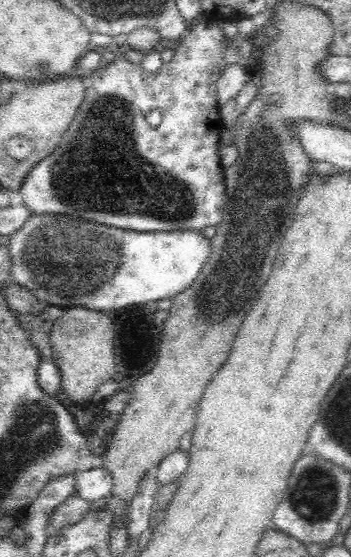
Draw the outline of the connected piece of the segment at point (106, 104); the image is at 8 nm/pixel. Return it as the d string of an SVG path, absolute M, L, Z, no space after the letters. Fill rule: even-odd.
M198 17L196 22L190 26L186 35L181 39L180 43L175 47L175 53L173 58L168 62L162 64L162 67L155 74L147 74L142 69L142 64L134 64L128 59L124 58L122 54L117 54L111 56L109 60L109 64L107 67L100 68L94 72L91 72L85 75L87 80L87 88L85 91L84 99L82 100L81 106L77 111L76 117L74 117L74 121L68 126L68 131L66 131L66 135L62 137L62 143L56 147L56 151L52 151L48 157L44 157L42 161L38 161L28 171L28 175L26 179L24 179L24 183L20 185L20 193L22 193L22 197L24 200L24 205L32 214L66 214L66 215L74 215L74 217L84 217L84 219L88 219L88 221L94 221L94 223L102 223L102 225L108 225L108 227L118 227L118 229L130 229L130 231L178 231L181 229L191 229L192 231L202 231L204 227L214 227L214 225L218 225L222 220L222 213L224 206L226 205L227 195L226 195L226 186L224 183L224 166L220 162L220 154L218 154L219 149L221 148L220 144L220 135L222 135L222 129L226 128L226 125L222 123L222 118L219 114L218 102L216 102L216 83L218 81L218 77L220 77L222 66L221 64L224 62L223 59L223 51L224 45L227 43L226 37L222 28L218 26L217 22L212 21L212 19L208 19L206 17ZM154 109L158 109L161 115L161 121L158 126L152 126L148 124L146 120L146 116L150 115Z

